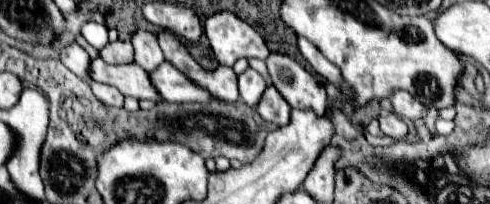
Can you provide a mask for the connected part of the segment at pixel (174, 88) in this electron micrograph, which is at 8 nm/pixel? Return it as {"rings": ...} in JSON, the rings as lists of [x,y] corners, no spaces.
{"rings":[[[167,61],[161,63],[155,71],[151,71],[149,79],[157,93],[169,103],[193,103],[193,101],[207,103],[213,99],[209,97],[209,93],[205,93],[205,89],[197,89],[193,81],[183,77],[183,73],[173,69],[173,65],[169,65]]]}

